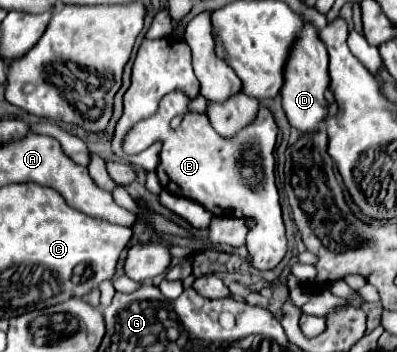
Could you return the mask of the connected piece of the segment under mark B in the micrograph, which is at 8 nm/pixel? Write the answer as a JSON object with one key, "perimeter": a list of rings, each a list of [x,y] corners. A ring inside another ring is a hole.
{"perimeter":[[[171,91],[161,99],[159,111],[155,117],[137,123],[141,129],[131,129],[127,137],[139,135],[155,135],[155,139],[163,141],[159,169],[167,175],[165,189],[177,191],[179,195],[201,203],[207,211],[215,215],[215,207],[223,209],[225,217],[247,217],[255,219],[259,233],[257,233],[257,249],[253,255],[257,269],[273,269],[281,263],[287,253],[287,235],[281,217],[281,203],[279,191],[275,185],[275,139],[277,139],[277,125],[273,113],[267,107],[259,107],[257,117],[243,127],[233,137],[221,137],[209,123],[205,113],[191,113],[189,111],[191,99],[183,91]],[[179,117],[179,125],[173,127],[173,119]],[[247,153],[257,155],[257,169],[255,179],[245,179],[241,173],[239,159]]]}

